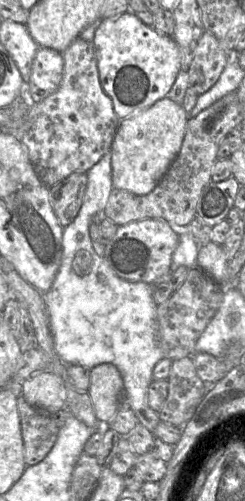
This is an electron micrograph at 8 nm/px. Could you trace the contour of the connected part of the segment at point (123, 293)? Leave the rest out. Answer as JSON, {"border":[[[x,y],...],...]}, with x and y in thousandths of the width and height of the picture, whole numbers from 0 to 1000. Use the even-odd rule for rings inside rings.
{"border":[[[453,301],[429,305],[408,319],[376,331],[355,343],[355,371],[339,395],[339,403],[331,415],[306,433],[306,437],[257,457],[253,469],[253,517],[245,535],[224,551],[216,567],[208,575],[176,587],[176,601],[184,605],[188,621],[196,627],[200,637],[200,653],[208,665],[220,675],[220,691],[237,711],[249,719],[269,727],[310,727],[359,735],[371,739],[388,731],[416,727],[416,725],[453,725],[478,733],[486,739],[502,762],[506,762],[506,776],[510,776],[510,806],[547,822],[555,828],[567,846],[612,858],[616,862],[629,860],[633,852],[649,846],[653,836],[641,822],[620,818],[604,808],[604,772],[612,764],[624,760],[620,747],[629,731],[669,715],[665,701],[649,691],[645,671],[641,671],[641,643],[637,643],[637,619],[641,609],[624,599],[620,581],[624,571],[620,567],[588,565],[588,563],[531,563],[510,557],[490,555],[449,533],[437,517],[429,513],[404,511],[380,497],[371,475],[363,469],[363,451],[376,433],[429,417],[429,411],[441,403],[441,395],[449,389],[453,379],[461,377],[457,371],[457,331],[453,331]]]}

